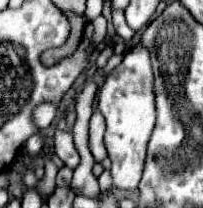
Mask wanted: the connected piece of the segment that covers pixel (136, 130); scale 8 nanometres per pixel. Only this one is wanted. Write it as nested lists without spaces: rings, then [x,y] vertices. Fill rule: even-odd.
[[[137,40],[131,48],[131,54],[123,58],[123,62],[105,78],[103,86],[97,92],[95,108],[103,114],[107,122],[105,132],[105,148],[113,162],[111,176],[113,186],[117,188],[137,188],[143,166],[145,166],[145,152],[147,142],[151,138],[157,110],[155,110],[155,92],[153,92],[153,68],[151,68],[151,54],[141,46],[141,40]]]

